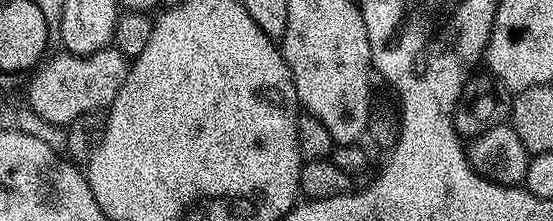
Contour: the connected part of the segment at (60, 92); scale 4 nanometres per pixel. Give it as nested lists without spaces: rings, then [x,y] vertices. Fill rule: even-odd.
[[[107,46],[101,48],[100,51],[94,52],[91,56],[72,56],[69,54],[54,54],[49,57],[29,77],[30,89],[27,90],[28,107],[33,110],[44,122],[52,122],[59,126],[69,126],[76,118],[80,118],[80,114],[88,114],[89,112],[98,114],[109,109],[110,103],[116,98],[116,94],[120,94],[120,86],[124,86],[124,78],[128,74],[130,64],[128,57],[117,48]]]

